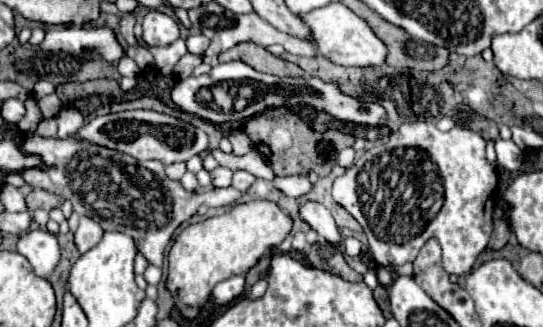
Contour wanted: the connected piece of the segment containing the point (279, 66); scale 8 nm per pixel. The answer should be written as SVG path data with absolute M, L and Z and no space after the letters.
M240 43L230 51L224 51L220 57L220 63L226 61L244 61L250 67L254 67L260 73L270 73L276 77L304 77L304 71L288 61L282 61L280 57L268 53L256 43Z

